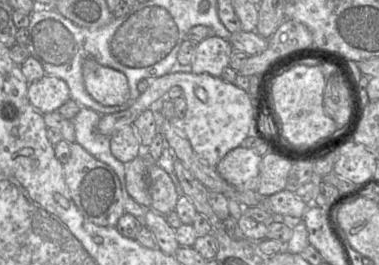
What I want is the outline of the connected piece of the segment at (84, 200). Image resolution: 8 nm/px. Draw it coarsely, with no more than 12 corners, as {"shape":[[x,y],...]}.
{"shape":[[77,142],[63,175],[92,223],[125,213],[117,174]]}

